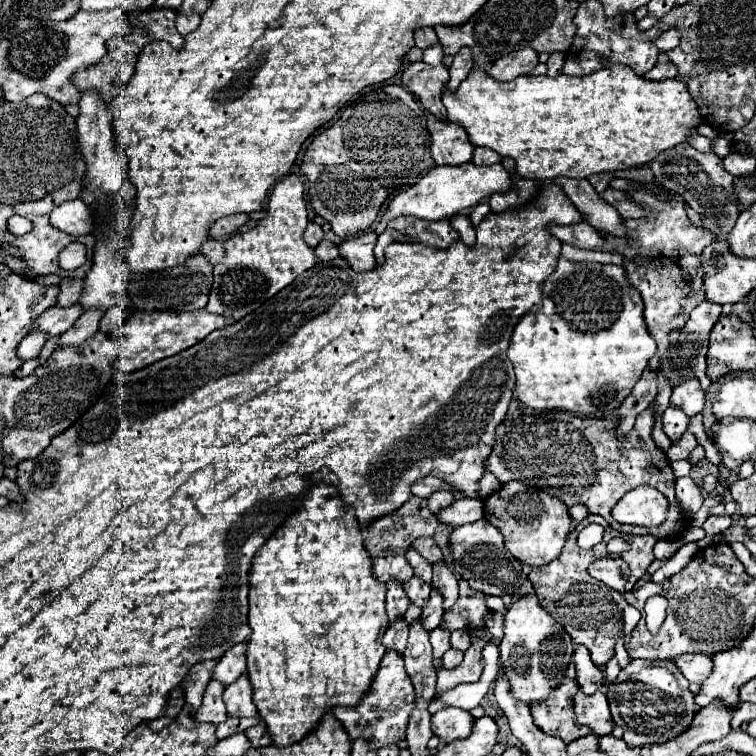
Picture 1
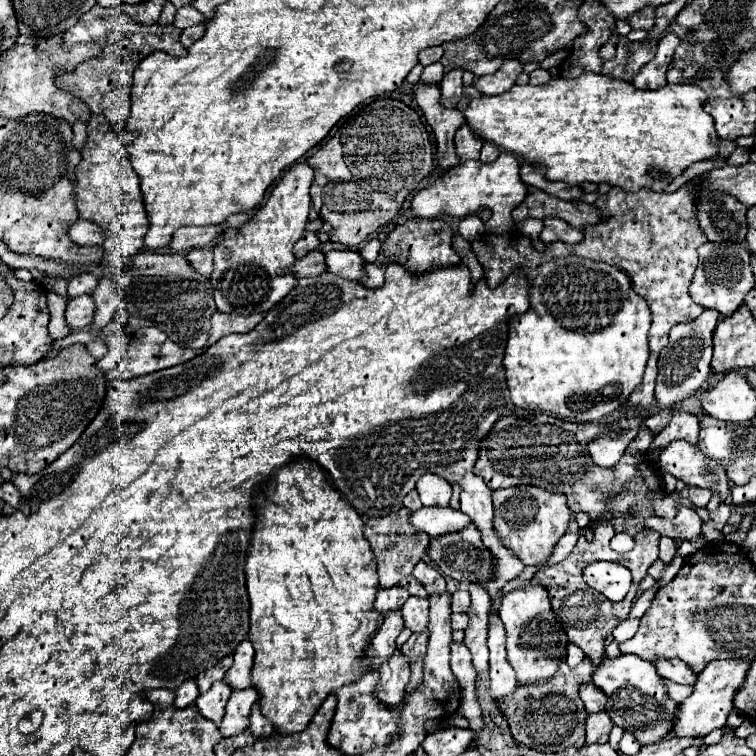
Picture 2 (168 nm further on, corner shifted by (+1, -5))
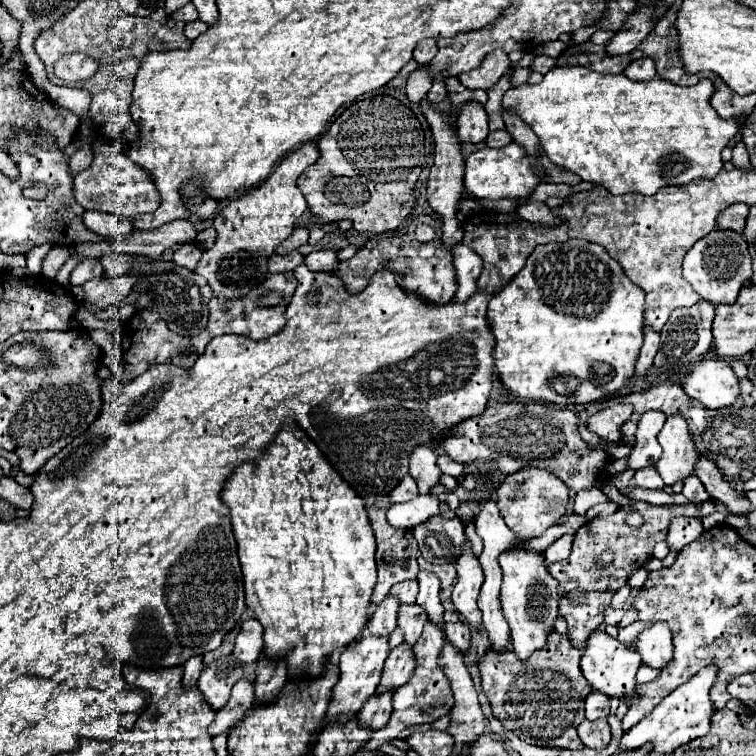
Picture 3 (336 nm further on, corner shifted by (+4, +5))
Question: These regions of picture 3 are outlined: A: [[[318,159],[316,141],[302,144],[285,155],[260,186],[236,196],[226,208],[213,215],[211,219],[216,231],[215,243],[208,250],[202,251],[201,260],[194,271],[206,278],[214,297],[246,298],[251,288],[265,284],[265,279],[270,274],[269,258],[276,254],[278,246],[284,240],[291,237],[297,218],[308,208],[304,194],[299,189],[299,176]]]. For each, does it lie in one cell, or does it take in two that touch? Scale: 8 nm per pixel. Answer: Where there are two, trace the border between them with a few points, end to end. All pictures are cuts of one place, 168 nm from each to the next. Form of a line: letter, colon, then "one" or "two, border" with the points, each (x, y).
A: one

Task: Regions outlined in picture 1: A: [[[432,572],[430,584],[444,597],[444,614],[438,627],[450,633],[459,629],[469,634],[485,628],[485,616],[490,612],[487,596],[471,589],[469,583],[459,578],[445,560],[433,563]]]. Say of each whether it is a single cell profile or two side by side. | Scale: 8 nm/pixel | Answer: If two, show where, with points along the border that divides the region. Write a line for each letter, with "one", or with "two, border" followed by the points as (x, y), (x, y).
A: two, border (459, 578), (457, 580), (458, 594), (451, 606), (444, 610)

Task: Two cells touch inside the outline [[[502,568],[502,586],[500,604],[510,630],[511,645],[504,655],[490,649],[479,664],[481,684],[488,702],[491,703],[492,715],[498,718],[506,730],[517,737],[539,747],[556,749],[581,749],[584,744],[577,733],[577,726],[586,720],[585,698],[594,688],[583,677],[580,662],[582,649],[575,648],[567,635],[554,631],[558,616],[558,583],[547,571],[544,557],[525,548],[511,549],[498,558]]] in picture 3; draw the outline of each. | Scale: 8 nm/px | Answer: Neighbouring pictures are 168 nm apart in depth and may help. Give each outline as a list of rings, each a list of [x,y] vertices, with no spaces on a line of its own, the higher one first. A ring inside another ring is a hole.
[[[525,548],[511,549],[498,558],[502,568],[500,604],[510,630],[513,653],[518,659],[529,659],[534,652],[546,648],[550,632],[554,632],[558,616],[558,583],[547,571],[544,557]]]
[[[550,632],[547,638],[546,648],[534,652],[529,659],[521,661],[513,653],[512,645],[504,655],[496,654],[490,649],[479,664],[481,684],[488,702],[491,703],[492,715],[498,718],[506,730],[510,730],[517,737],[539,747],[556,747],[556,749],[581,749],[584,744],[577,733],[577,726],[586,720],[584,704],[585,698],[594,688],[583,677],[580,662],[582,649],[575,648],[567,635]]]

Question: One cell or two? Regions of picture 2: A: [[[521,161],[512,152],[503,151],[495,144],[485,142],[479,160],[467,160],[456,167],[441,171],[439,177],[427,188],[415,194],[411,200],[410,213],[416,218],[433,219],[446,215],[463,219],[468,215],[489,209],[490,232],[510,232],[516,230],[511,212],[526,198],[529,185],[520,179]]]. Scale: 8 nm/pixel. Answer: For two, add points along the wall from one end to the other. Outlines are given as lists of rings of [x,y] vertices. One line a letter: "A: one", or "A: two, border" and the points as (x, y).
A: two, border (502, 150), (492, 161), (479, 160)

